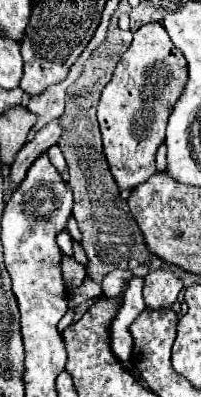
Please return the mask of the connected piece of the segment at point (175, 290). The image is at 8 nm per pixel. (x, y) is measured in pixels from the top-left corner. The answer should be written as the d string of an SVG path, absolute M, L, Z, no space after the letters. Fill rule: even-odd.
M152 271L144 279L144 303L148 309L168 309L176 301L182 281L170 271Z

